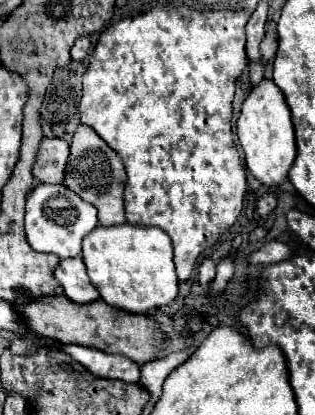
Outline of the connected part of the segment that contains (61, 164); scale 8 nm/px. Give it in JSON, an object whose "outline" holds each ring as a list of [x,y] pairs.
{"outline":[[[43,138],[37,160],[33,164],[33,176],[37,176],[37,182],[49,182],[49,184],[63,184],[65,164],[69,158],[69,144],[63,138]]]}

